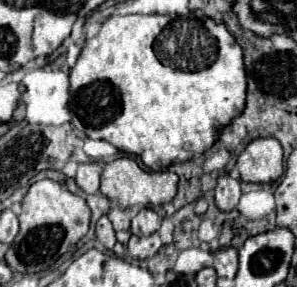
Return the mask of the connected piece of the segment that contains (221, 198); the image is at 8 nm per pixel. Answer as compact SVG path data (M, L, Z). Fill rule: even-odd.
M222 173L216 185L216 207L220 211L232 211L238 205L240 195L240 181L230 177L228 173Z

